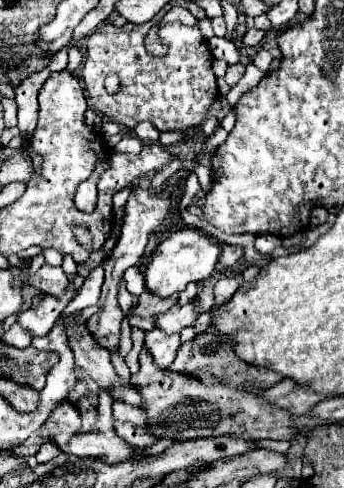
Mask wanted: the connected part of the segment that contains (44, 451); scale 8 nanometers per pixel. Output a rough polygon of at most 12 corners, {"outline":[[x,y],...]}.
{"outline":[[51,442],[41,445],[36,454],[38,463],[46,463],[61,451]]}

